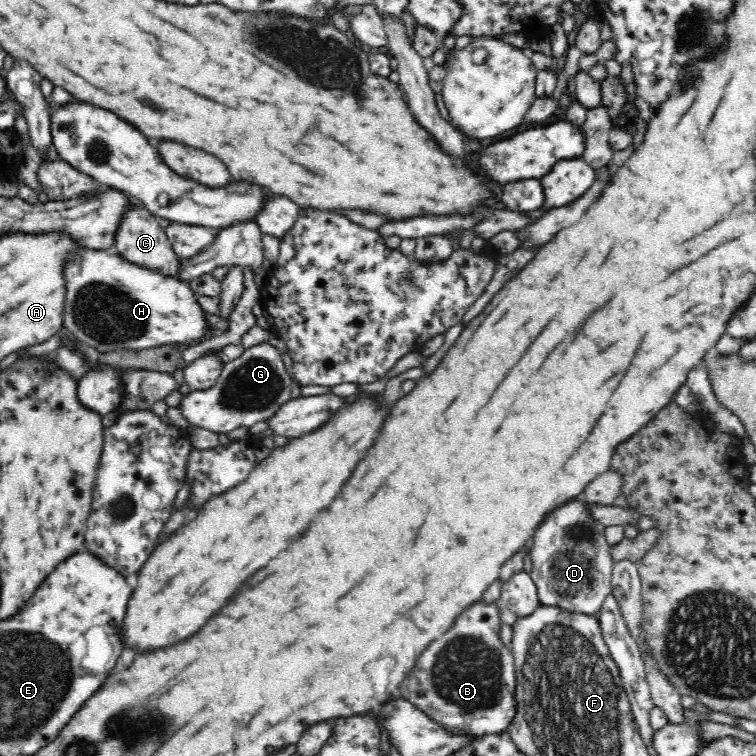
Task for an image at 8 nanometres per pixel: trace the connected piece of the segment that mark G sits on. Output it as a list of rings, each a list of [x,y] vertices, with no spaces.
[[[268,342],[252,345],[246,348],[239,357],[224,364],[216,386],[212,386],[208,390],[191,390],[186,395],[182,395],[179,404],[182,416],[192,426],[200,426],[218,434],[227,434],[239,427],[249,429],[257,422],[267,421],[276,414],[280,406],[291,399],[290,390],[294,379],[286,369],[286,365],[282,361],[282,353],[274,345]]]

